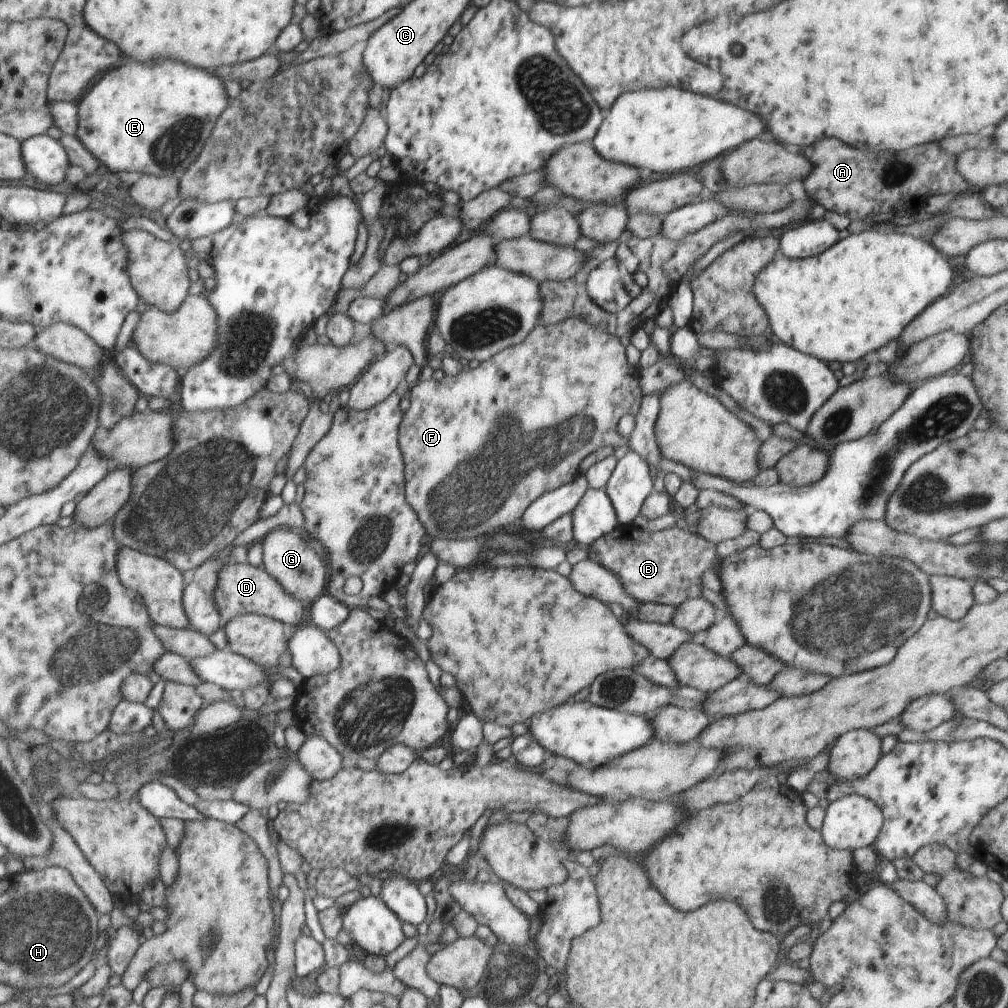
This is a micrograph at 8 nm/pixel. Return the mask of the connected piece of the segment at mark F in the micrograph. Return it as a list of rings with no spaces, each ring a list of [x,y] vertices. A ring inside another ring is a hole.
[[[569,317],[557,324],[539,323],[528,334],[526,340],[503,349],[473,370],[461,371],[456,376],[445,376],[442,380],[419,379],[412,386],[410,406],[403,413],[403,420],[399,427],[398,443],[406,462],[406,500],[433,539],[468,539],[479,535],[490,535],[502,526],[506,528],[510,526],[514,531],[516,524],[521,526],[522,516],[530,504],[533,504],[543,493],[558,489],[580,476],[579,465],[586,456],[590,456],[601,447],[611,447],[616,450],[629,444],[628,438],[618,434],[618,423],[627,414],[632,414],[634,417],[638,415],[644,395],[639,384],[640,372],[638,367],[628,363],[622,340],[623,338],[605,332],[604,329],[599,329],[596,324],[589,324],[581,317]]]

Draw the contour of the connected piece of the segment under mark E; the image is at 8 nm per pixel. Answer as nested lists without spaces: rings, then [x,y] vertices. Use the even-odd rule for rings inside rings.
[[[127,60],[118,68],[114,68],[109,73],[109,76],[105,76],[105,79],[101,81],[97,86],[90,88],[89,95],[79,102],[79,128],[76,134],[82,145],[100,162],[100,164],[106,165],[113,173],[121,171],[137,171],[142,172],[144,175],[153,175],[158,177],[177,177],[179,180],[189,168],[196,162],[198,156],[205,149],[205,145],[208,143],[212,135],[212,128],[216,120],[219,120],[224,113],[224,108],[228,104],[228,94],[226,94],[226,88],[222,84],[220,78],[216,78],[214,72],[206,71],[188,65],[187,63],[178,60],[160,60],[160,62],[134,62],[133,60]]]

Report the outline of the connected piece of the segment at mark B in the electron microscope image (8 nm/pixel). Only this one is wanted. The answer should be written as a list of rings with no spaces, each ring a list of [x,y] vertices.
[[[620,524],[610,535],[596,540],[587,549],[588,557],[616,573],[626,591],[640,604],[663,603],[678,606],[689,599],[702,597],[703,575],[711,569],[718,570],[722,560],[718,555],[716,544],[710,543],[698,532],[681,530],[677,526],[660,532],[643,532],[634,525]]]

